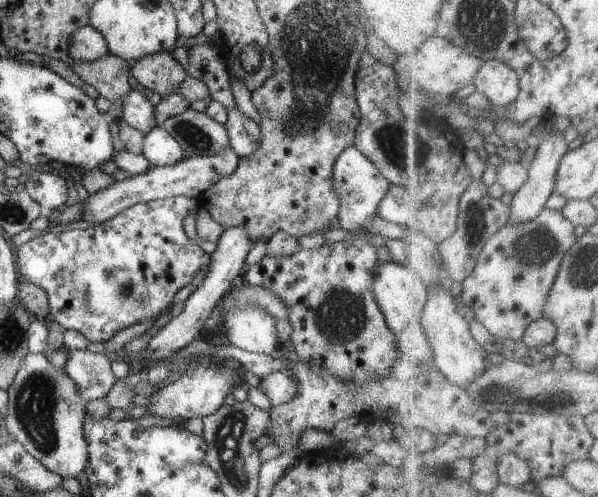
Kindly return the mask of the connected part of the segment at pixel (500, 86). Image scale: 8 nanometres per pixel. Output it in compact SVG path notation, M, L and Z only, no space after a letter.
M500 60L485 62L474 83L492 103L493 109L503 109L516 103L522 93L518 71Z

